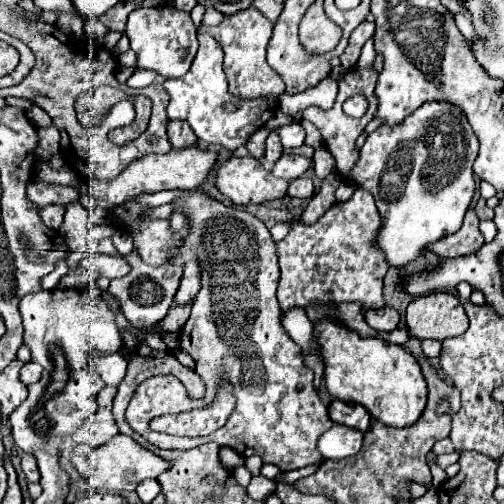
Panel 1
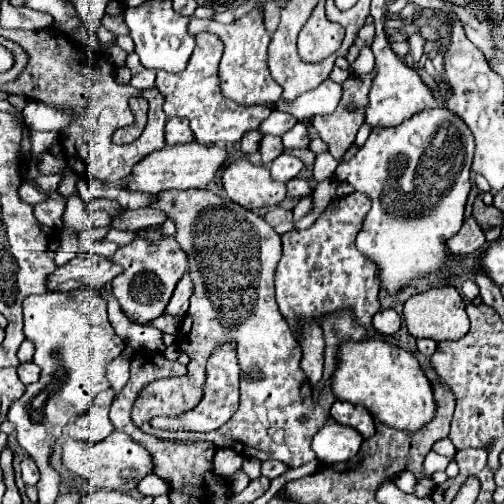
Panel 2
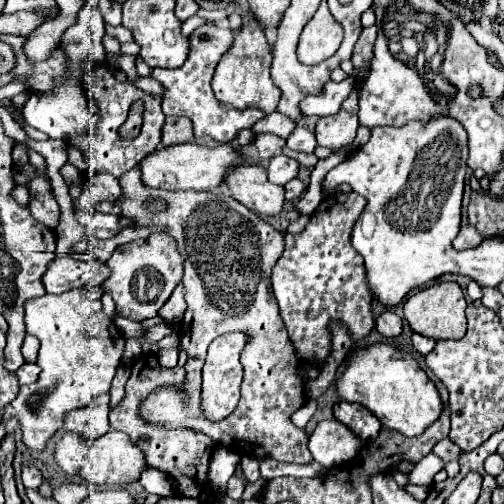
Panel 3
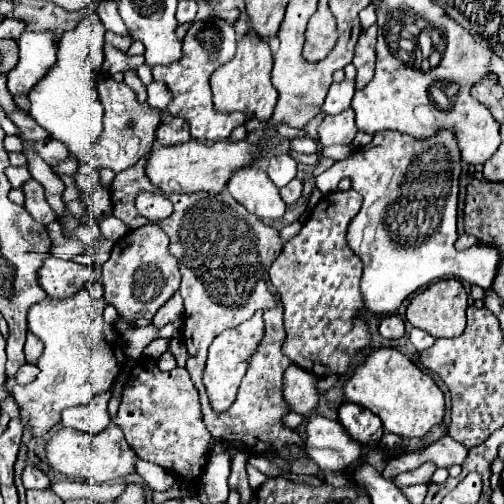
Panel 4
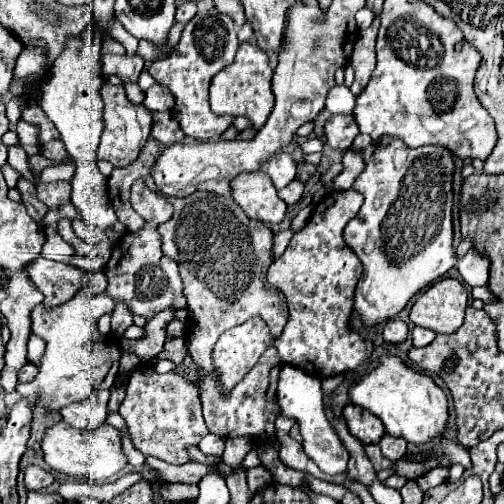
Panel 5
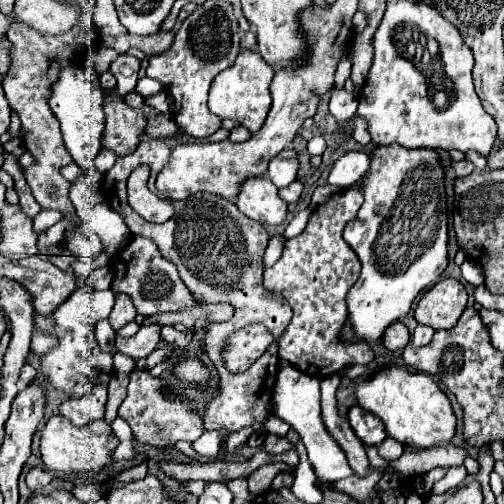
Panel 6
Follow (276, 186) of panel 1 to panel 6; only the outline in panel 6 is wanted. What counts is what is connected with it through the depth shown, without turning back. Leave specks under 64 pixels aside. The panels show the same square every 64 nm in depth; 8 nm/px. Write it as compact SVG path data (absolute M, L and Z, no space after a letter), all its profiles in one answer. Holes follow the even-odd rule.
M266 176L246 178L240 184L236 206L248 218L260 224L278 226L286 218L286 202L278 196L278 188Z

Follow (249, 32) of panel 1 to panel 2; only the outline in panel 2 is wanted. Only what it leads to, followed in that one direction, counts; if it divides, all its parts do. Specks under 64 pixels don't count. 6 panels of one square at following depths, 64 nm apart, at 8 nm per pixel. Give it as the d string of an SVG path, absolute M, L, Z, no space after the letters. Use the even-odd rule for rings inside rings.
M250 10L242 18L236 18L232 24L218 24L210 20L196 20L190 22L190 32L214 32L222 44L224 44L224 56L220 62L220 82L222 92L230 100L236 100L238 104L276 104L282 96L280 84L270 76L268 72L268 44L270 36L264 26L264 16L260 10ZM212 26L212 28L208 28Z

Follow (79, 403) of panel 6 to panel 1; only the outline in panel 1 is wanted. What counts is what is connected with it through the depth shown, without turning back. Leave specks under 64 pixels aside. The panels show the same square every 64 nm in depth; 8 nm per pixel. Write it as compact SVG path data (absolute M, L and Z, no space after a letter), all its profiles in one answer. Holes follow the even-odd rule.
M106 386L98 394L98 412L92 418L92 424L88 426L88 446L98 448L100 444L106 444L110 438L118 434L114 416L112 416L112 400L116 396L116 390L112 386Z

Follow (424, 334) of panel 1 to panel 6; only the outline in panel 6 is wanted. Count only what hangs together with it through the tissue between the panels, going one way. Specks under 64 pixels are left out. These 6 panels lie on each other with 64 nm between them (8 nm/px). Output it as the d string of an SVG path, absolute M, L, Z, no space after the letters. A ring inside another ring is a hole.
M444 278L440 280L438 284L434 284L418 302L416 310L414 310L414 318L418 324L424 324L424 326L432 326L434 330L450 330L456 326L458 318L462 316L464 308L466 308L466 300L468 300L468 294L466 294L466 288L456 280L456 278Z

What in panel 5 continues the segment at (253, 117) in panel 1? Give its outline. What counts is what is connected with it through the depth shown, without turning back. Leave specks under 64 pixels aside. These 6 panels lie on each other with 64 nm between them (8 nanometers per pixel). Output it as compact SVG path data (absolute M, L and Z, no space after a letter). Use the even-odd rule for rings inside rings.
M210 10L208 14L198 14L186 24L180 42L168 60L154 60L150 64L148 72L152 74L152 78L158 84L168 86L170 92L174 94L172 112L178 118L180 126L184 128L186 136L200 142L218 140L224 134L224 130L232 126L232 116L216 116L210 110L208 86L216 72L232 64L236 50L238 50L238 38L232 18Z

